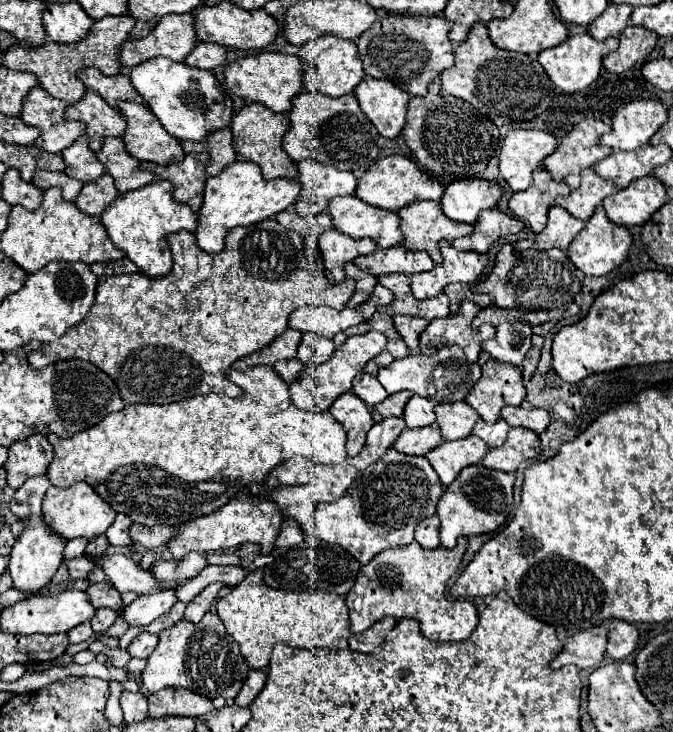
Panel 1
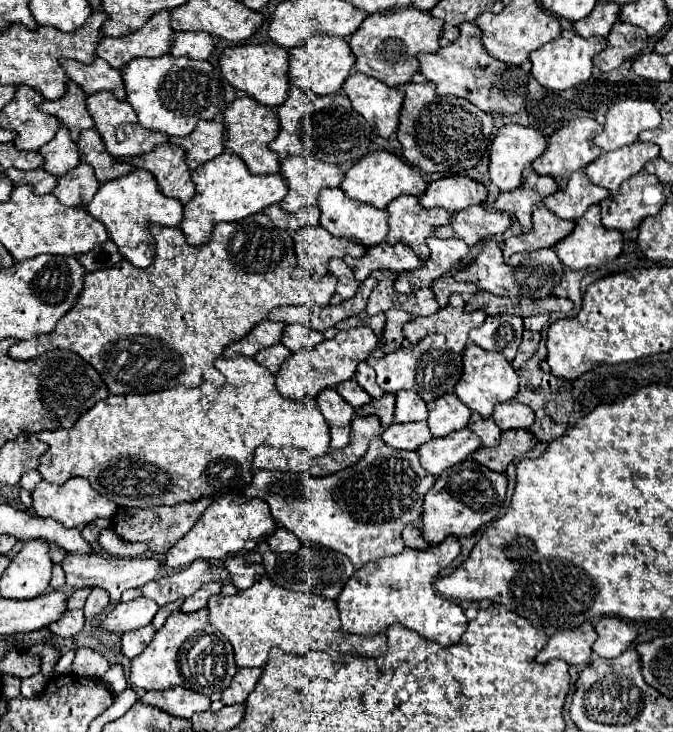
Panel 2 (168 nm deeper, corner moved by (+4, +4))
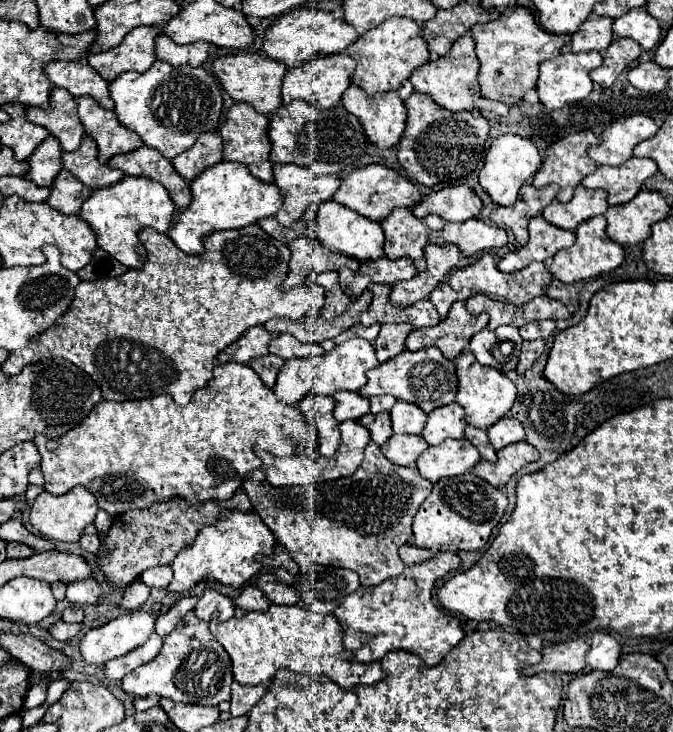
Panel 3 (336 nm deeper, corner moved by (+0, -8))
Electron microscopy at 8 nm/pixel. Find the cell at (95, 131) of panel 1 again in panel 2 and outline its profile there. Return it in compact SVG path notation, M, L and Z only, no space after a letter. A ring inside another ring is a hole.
M67 82L67 92L63 98L59 98L55 102L45 100L39 104L39 110L59 118L59 122L65 128L69 128L73 142L79 140L81 130L95 128L95 122L85 108L85 92L79 86L75 86L73 82Z

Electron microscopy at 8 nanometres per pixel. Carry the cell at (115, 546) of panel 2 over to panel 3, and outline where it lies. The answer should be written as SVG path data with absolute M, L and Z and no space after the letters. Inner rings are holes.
M153 566L145 570L145 584L147 586L155 586L155 588L163 588L171 582L171 566Z

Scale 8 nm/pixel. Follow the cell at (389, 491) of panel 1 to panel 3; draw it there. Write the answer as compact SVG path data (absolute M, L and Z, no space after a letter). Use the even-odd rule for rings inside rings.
M369 442L365 448L365 458L359 470L353 476L339 478L333 482L321 482L321 484L311 484L311 486L285 486L285 488L275 488L267 484L263 470L251 472L247 480L243 482L243 488L253 504L253 510L261 516L261 520L267 524L267 528L275 534L277 542L283 544L291 558L303 566L307 564L307 558L311 562L323 564L323 566L337 566L337 568L347 568L359 574L363 586L375 586L381 584L383 580L391 576L399 576L405 568L403 560L399 558L399 546L405 544L413 532L413 518L423 500L431 494L433 484L425 480L417 468L405 468L391 464L381 452L375 442Z

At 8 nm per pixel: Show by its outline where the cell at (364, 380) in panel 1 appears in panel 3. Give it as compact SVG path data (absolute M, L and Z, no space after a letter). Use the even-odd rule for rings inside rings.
M339 390L333 394L333 400L335 400L335 418L339 422L359 420L361 416L369 414L369 400L357 392Z

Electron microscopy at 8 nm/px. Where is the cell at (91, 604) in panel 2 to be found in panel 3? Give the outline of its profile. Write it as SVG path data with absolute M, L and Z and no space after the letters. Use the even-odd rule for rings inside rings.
M81 580L79 584L67 586L67 600L79 606L97 606L101 604L103 590L95 580Z

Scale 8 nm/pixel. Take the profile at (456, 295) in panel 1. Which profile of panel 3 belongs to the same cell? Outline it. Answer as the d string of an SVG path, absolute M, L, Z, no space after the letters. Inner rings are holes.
M447 282L439 284L439 288L435 288L435 292L431 292L431 296L429 296L429 300L435 304L435 308L437 308L437 312L439 312L441 318L447 316L449 306L451 306L455 300L463 300L463 302L465 302L467 298L469 298L469 292L467 292L467 290L455 292Z

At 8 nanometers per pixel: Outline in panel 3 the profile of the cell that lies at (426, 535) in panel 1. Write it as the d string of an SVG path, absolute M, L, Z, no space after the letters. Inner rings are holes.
M403 544L401 548L399 548L399 556L401 556L401 560L405 562L405 564L421 564L421 562L425 562L425 560L429 560L431 558L431 554L429 554L429 550L423 550L423 548L417 548L415 544Z

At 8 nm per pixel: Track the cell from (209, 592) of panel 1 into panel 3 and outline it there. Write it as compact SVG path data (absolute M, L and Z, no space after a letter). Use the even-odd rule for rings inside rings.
M205 588L203 596L199 598L199 602L197 602L197 606L195 606L195 616L197 616L199 620L209 622L209 620L211 620L211 614L213 614L215 610L221 612L221 618L231 618L233 612L235 612L235 608L233 608L233 604L231 604L231 598L223 596L221 592L217 592L217 590L213 590L213 588Z

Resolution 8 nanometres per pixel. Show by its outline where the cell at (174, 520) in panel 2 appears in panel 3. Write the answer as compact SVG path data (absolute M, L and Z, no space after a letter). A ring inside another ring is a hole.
M240 488L226 500L211 500L211 502L193 506L181 498L171 498L169 502L157 504L145 510L135 510L135 512L125 512L123 516L115 516L109 534L101 538L99 566L103 568L105 576L115 586L125 586L133 582L145 568L159 566L159 564L171 564L173 558L183 548L189 548L189 544L195 542L201 528L211 526L221 520L223 508L237 508L242 512L253 510L248 496Z

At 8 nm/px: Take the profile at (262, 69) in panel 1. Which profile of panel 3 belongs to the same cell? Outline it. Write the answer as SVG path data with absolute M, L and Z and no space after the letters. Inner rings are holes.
M229 54L221 56L213 62L213 72L227 90L227 94L235 102L247 102L251 104L259 114L271 116L277 112L277 108L283 104L281 100L281 80L285 76L285 64L275 62L267 56L259 54Z

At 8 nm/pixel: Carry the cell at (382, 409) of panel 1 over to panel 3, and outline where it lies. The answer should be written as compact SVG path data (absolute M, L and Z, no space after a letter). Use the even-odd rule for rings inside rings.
M383 412L383 414L367 414L367 416L359 418L357 422L363 424L363 426L371 432L371 440L373 440L375 444L379 444L379 446L393 436L389 412Z

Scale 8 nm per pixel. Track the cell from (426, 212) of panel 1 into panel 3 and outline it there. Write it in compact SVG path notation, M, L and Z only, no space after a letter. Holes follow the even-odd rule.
M395 208L391 216L387 216L383 222L385 232L385 256L391 260L397 258L411 258L417 272L425 270L425 254L423 248L429 242L429 232L443 228L443 220L439 216L427 216L427 218L415 218L411 208Z

